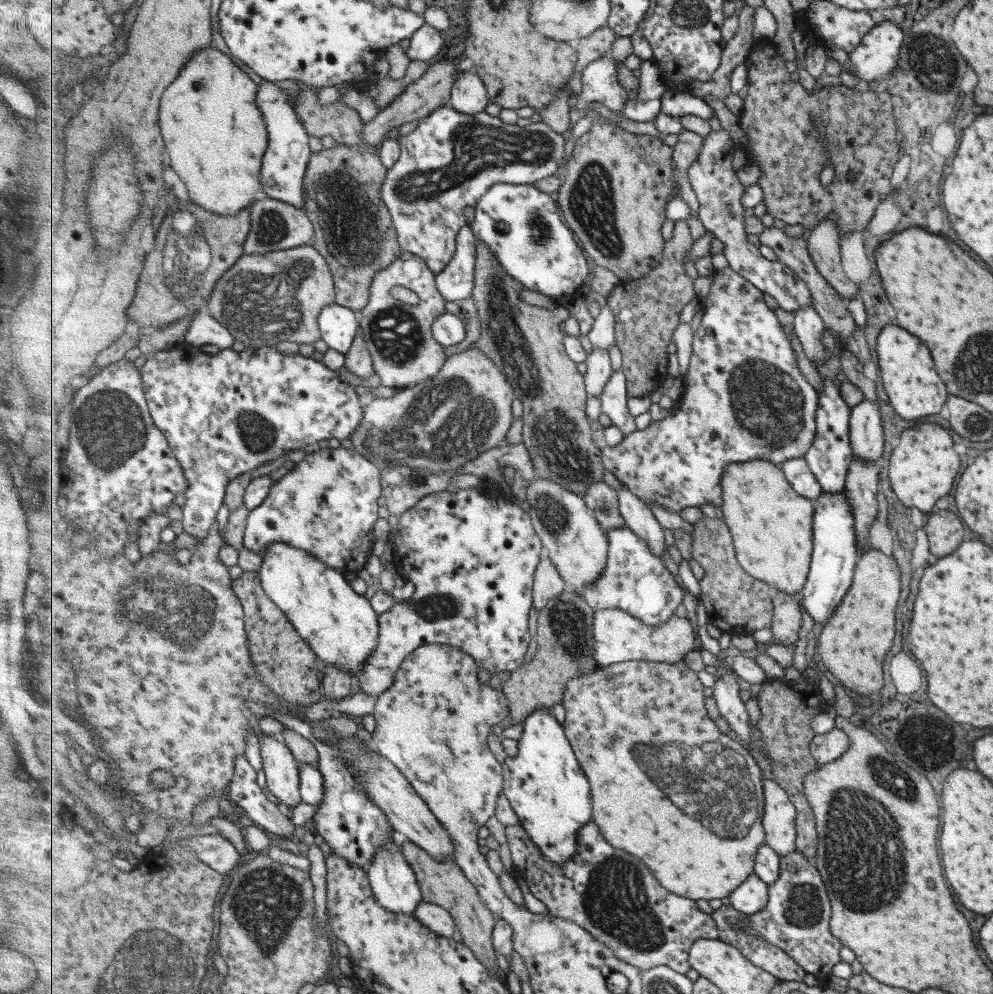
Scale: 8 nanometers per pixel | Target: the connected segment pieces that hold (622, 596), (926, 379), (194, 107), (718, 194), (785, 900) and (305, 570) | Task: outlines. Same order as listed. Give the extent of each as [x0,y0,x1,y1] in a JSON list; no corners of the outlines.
[[582,526,685,626],[875,326,947,420],[161,46,270,216],[686,129,812,313],[744,851,840,974],[258,542,380,676]]

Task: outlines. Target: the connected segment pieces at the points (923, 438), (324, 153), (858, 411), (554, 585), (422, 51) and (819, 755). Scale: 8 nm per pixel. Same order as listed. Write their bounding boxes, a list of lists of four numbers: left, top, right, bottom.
[[889,424,959,514],[305,144,403,312],[848,400,883,461],[534,555,565,612],[406,24,446,60],[810,728,848,764]]

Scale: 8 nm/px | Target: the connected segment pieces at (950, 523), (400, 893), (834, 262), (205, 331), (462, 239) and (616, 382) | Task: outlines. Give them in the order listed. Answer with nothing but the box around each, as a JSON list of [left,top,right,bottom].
[[923,512,965,558],[368,839,422,916],[808,216,858,300],[187,310,236,350],[436,225,476,302],[601,370,637,438]]

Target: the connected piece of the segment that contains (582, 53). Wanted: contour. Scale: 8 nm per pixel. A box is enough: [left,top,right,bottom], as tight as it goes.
[574,26,619,73]

